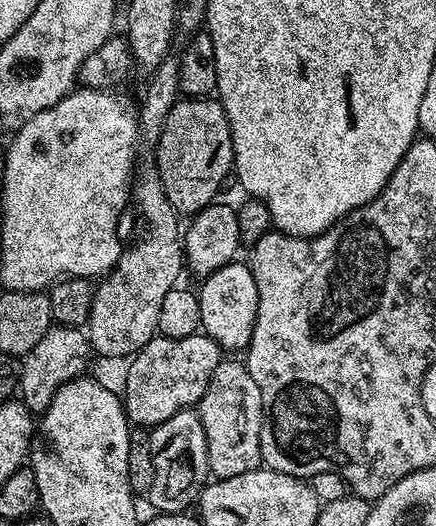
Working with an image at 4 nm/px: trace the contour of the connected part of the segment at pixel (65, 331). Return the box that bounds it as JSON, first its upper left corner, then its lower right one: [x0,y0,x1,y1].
[18,325,94,415]

